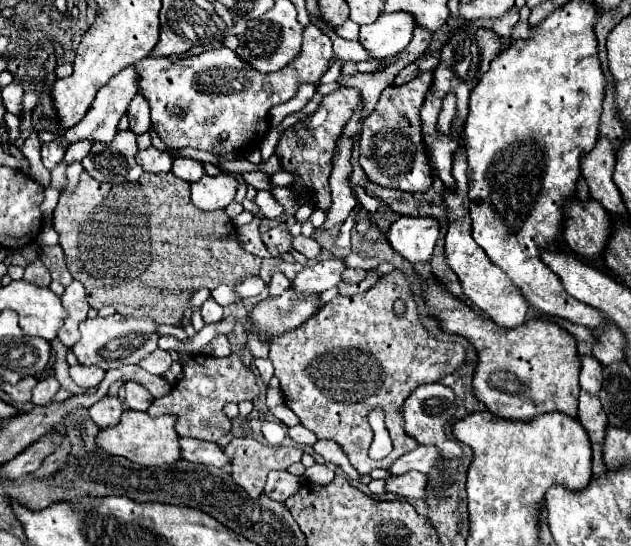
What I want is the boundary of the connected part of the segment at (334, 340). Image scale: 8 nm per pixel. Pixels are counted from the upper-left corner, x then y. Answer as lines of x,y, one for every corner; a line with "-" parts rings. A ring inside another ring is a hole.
392,271
380,277
374,283
374,287
368,289
366,293
350,295
350,297
336,295
298,329
272,337
270,339
270,361
274,365
274,375
280,379
284,403
298,415
300,423
306,429
310,429
318,439
324,437
324,439
336,441
348,455
352,467
360,475
366,475
376,467
386,469
400,455
412,451
412,447
418,445
414,439
408,439
408,435
404,435
400,427
400,411
398,411
400,403
404,403
404,399
418,385
434,383
440,377
454,373
464,363
464,347
460,343
438,341
430,333
426,333
426,329
418,321
416,301
412,299
406,277
400,271
-
396,299
402,299
406,305
406,311
402,315
394,313
-
374,407
382,407
386,427
394,443
392,453
380,461
372,461
368,457
368,449
372,443
372,429
368,423
368,413

